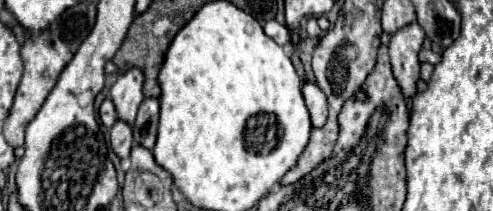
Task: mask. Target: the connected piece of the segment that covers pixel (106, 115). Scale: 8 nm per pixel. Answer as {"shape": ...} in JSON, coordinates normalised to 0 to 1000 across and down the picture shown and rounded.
{"shape":[[[215,469],[207,498],[203,498],[203,573],[207,573],[207,592],[211,602],[227,602],[231,583],[235,583],[235,517],[231,517],[231,498],[227,498],[227,479],[223,469]]]}

